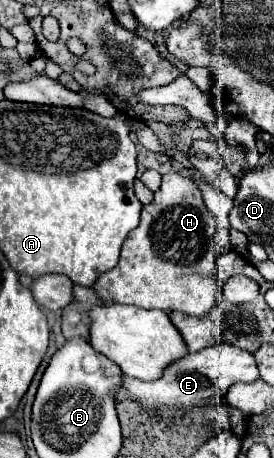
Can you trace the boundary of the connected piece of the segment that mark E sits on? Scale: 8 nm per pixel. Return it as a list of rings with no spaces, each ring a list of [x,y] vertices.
[[[220,342],[196,354],[186,354],[178,362],[170,364],[164,370],[164,376],[154,382],[140,382],[136,378],[124,376],[122,388],[126,388],[132,394],[132,398],[140,402],[150,414],[156,412],[162,418],[172,418],[176,410],[188,410],[194,406],[202,406],[208,398],[216,394],[226,396],[228,388],[236,382],[254,382],[254,380],[258,380],[258,368],[256,368],[254,356],[238,346]]]

